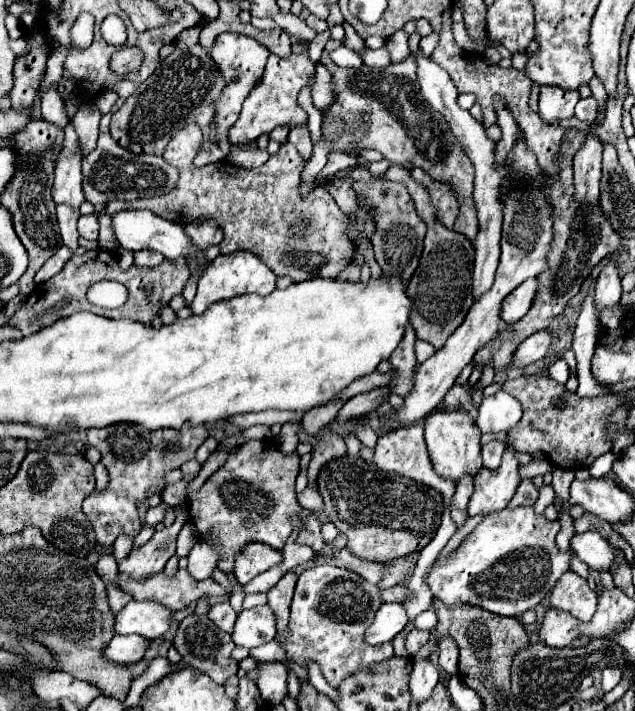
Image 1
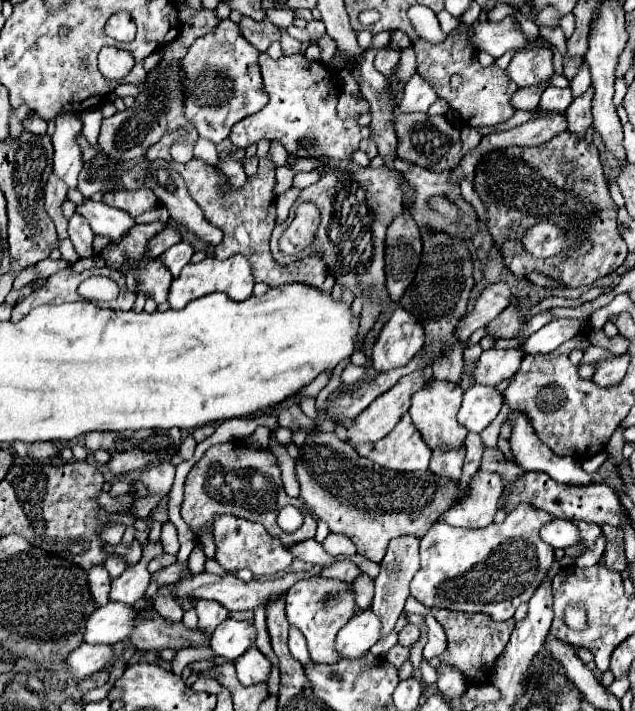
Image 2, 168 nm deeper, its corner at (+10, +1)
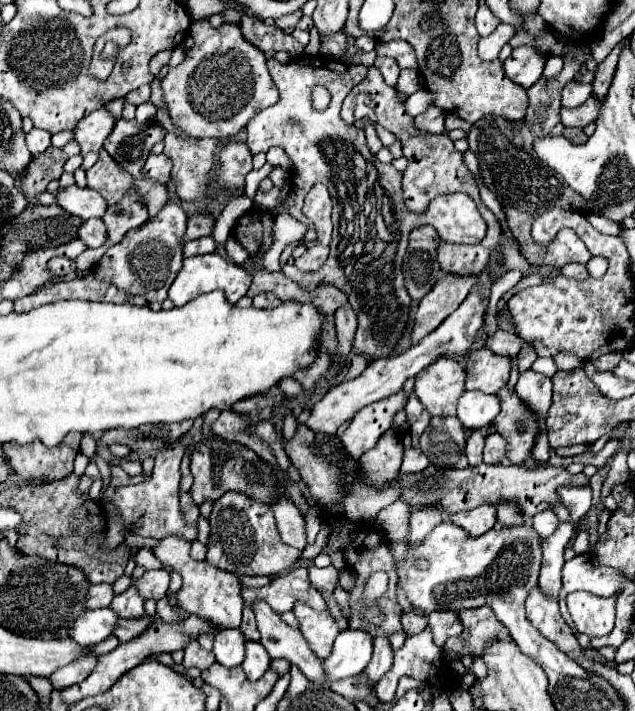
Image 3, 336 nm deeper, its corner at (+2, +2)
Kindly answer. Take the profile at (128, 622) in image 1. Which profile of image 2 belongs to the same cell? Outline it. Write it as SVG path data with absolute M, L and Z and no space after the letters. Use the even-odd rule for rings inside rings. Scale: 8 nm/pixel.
M106 603L104 607L98 607L86 621L84 629L84 641L90 645L106 643L114 645L118 641L124 641L136 625L134 609L126 609L126 605L118 603Z

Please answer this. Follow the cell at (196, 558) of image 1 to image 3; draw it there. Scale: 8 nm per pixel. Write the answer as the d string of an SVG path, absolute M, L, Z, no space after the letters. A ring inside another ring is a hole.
M148 570L142 578L132 580L132 584L138 588L138 592L144 598L160 600L166 596L168 584L170 584L170 572L166 570Z

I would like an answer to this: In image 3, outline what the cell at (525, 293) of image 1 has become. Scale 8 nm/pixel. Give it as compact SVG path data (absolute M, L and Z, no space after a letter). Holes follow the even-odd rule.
M470 292L466 296L466 300L458 306L456 312L452 312L432 334L428 334L420 344L416 344L414 348L406 350L400 356L394 358L382 358L382 360L374 360L366 366L366 370L354 378L354 380L346 380L338 386L334 386L332 390L326 392L326 396L314 404L312 408L312 416L308 418L306 426L312 428L314 432L324 432L324 434L336 434L338 426L346 420L352 420L354 414L358 410L362 410L364 406L378 402L382 398L388 398L392 394L396 394L398 390L402 390L404 382L408 378L416 378L422 370L426 370L430 364L434 364L438 358L442 356L462 356L466 354L472 344L476 342L476 334L480 332L482 324L484 324L484 314L486 314L486 302L478 292Z

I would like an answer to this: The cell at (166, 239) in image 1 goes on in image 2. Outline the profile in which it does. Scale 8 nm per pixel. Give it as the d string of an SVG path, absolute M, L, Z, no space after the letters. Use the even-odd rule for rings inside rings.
M90 199L84 205L76 207L76 213L90 223L96 235L108 235L112 237L112 241L118 241L122 235L128 233L130 227L134 227L134 219L128 213L102 203L94 203Z

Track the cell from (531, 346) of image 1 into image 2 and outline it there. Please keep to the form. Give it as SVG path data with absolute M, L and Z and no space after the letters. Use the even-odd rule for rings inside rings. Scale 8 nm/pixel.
M488 349L482 351L472 369L472 379L480 385L496 387L500 381L510 379L520 369L522 353L518 349Z

